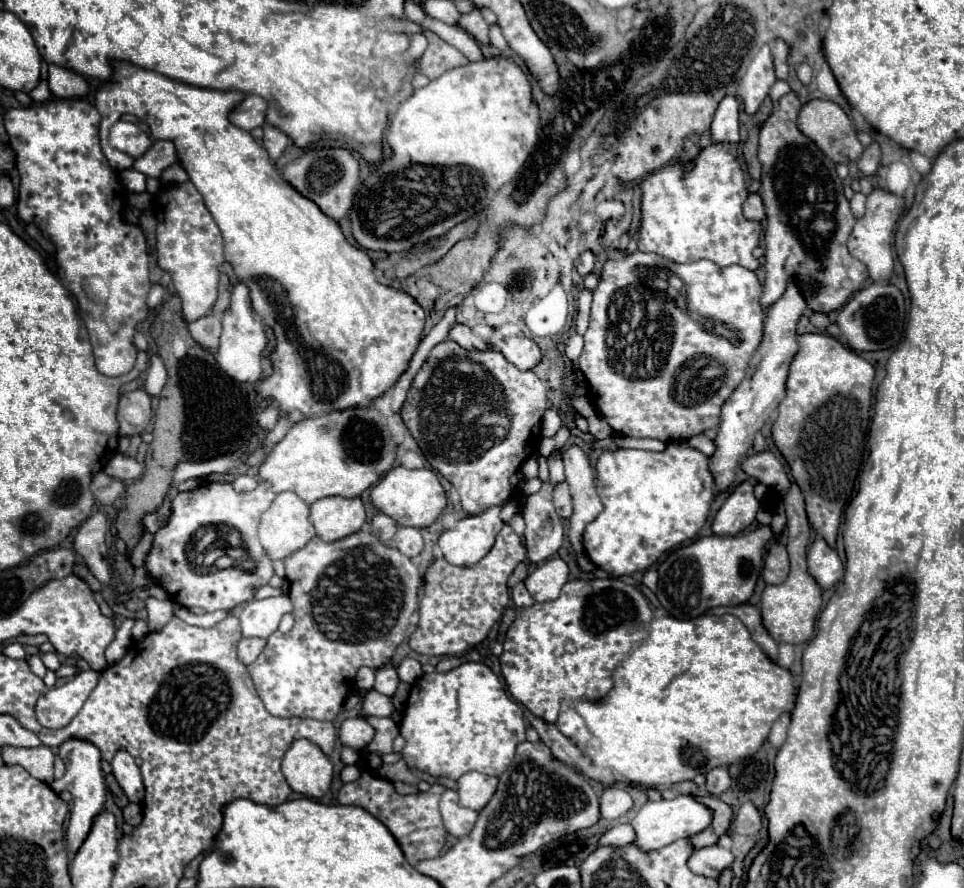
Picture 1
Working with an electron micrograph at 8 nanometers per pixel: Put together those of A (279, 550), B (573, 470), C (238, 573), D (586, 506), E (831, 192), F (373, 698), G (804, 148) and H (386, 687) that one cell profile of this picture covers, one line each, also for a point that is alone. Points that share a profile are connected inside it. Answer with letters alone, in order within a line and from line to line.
A
B D
C
E G
F
H

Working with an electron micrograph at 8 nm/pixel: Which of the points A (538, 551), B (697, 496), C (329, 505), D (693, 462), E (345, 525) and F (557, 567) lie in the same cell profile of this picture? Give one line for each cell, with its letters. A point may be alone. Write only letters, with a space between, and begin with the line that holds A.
A
B D
C E
F

